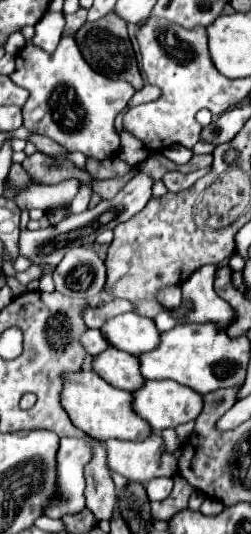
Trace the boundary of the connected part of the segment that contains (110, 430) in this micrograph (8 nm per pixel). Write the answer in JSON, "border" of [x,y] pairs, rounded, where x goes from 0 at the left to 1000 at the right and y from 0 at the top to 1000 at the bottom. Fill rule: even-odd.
{"border":[[[315,695],[259,702],[259,728],[243,736],[243,755],[283,781],[291,796],[307,796],[323,807],[339,807],[355,818],[386,826],[426,822],[514,822],[514,826],[570,826],[602,803],[530,773],[530,736],[466,728],[410,713],[386,699],[363,695]]]}

